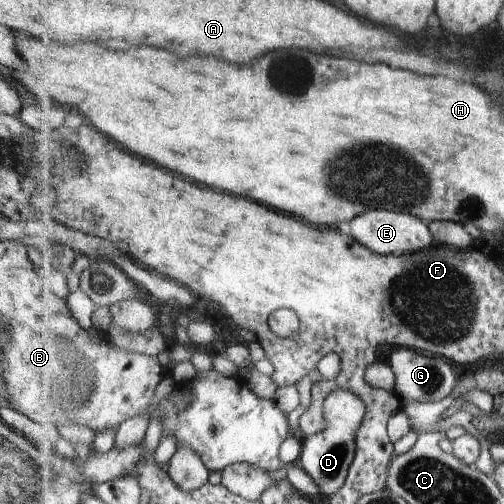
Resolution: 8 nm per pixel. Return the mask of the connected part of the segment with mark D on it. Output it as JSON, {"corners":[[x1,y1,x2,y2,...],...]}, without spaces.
{"corners":[[346,389,335,390,325,400,325,420,329,424,322,432,302,436,302,452,298,464,319,484,327,498,341,491,356,456,357,432,364,423,368,409,356,393]]}

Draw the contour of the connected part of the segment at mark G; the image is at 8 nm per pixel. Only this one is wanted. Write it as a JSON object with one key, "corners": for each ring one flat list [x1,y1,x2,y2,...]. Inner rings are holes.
{"corners":[[397,347,390,356,390,366,397,376,395,393,402,399,403,405,411,402,443,402,457,386,456,370,442,357,431,356,406,347]]}

